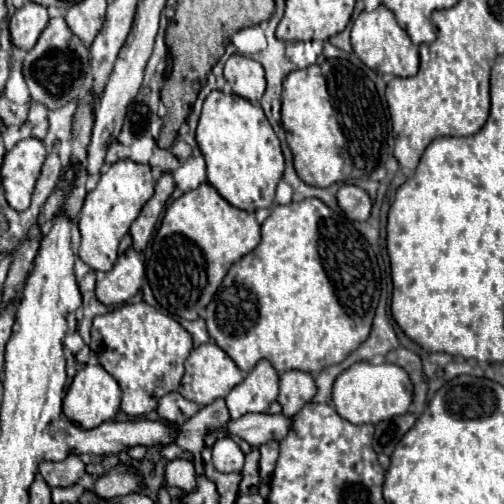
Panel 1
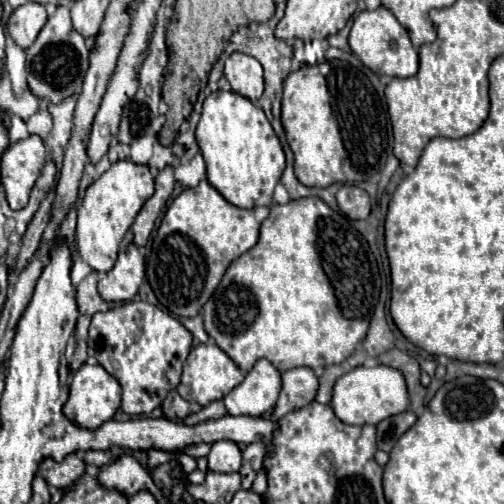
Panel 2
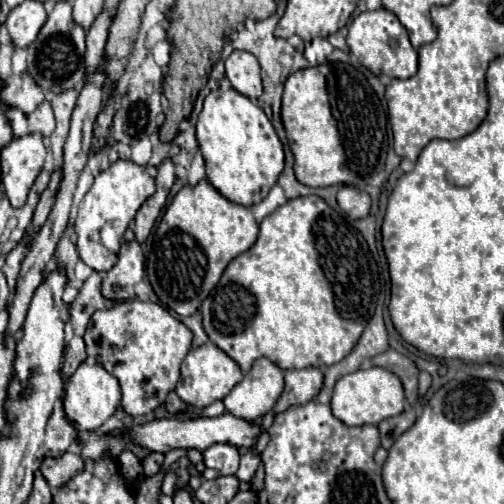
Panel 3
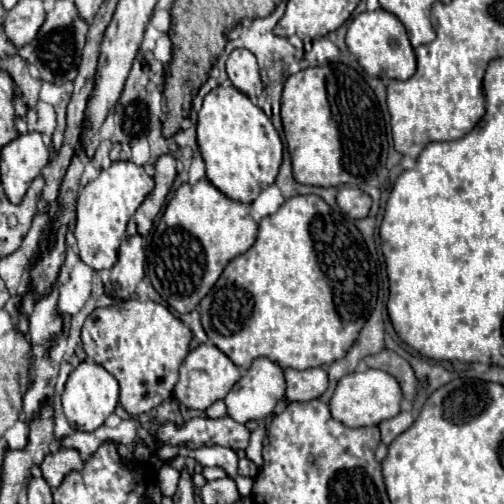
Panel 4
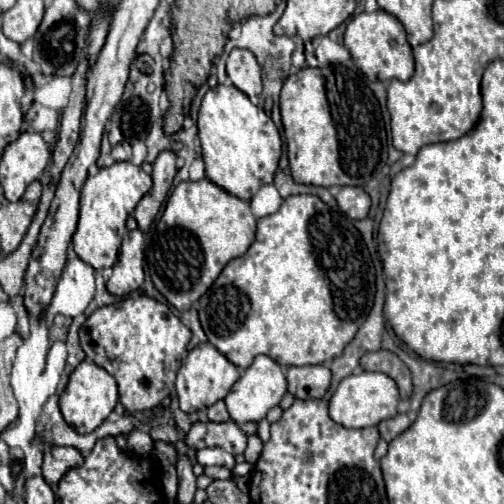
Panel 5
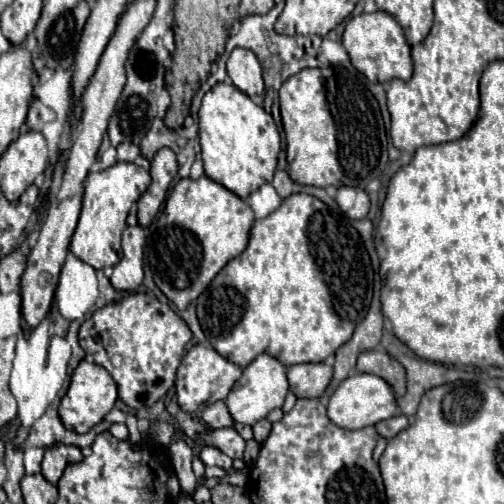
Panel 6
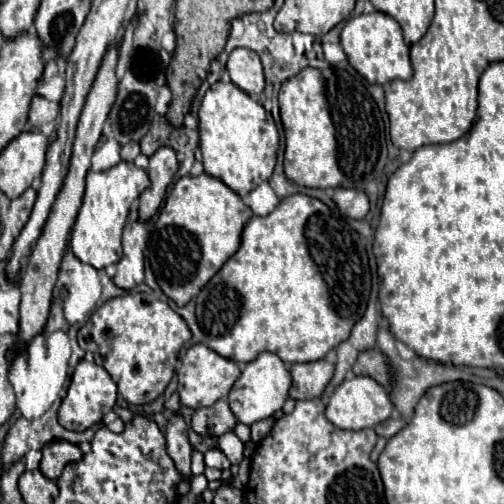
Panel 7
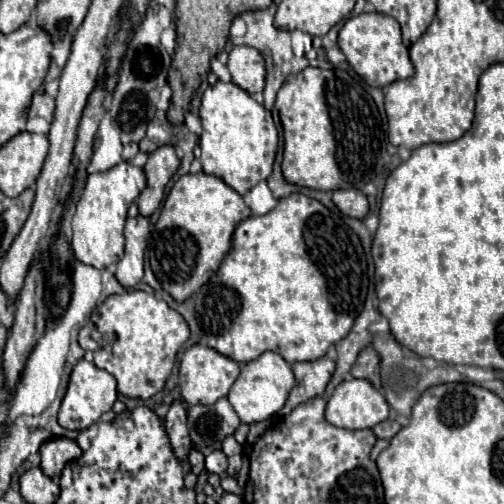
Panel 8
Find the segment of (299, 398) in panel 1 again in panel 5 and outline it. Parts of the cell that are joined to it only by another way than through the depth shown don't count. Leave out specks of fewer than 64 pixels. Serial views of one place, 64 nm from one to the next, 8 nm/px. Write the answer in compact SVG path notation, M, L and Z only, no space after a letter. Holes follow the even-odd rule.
M326 364L318 366L290 366L286 370L288 392L300 400L322 398L330 386L332 372ZM254 434L254 436L248 438L248 448L246 448L246 452L244 452L246 462L254 466L256 460L258 460L258 456L260 456L260 452L262 452L262 440Z

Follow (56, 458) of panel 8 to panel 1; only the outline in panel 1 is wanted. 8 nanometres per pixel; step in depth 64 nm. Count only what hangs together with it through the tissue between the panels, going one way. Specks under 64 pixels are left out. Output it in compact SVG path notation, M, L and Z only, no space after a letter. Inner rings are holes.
M76 454L68 456L62 462L42 462L40 464L40 474L50 488L74 486L84 476L84 472L86 472L86 466Z

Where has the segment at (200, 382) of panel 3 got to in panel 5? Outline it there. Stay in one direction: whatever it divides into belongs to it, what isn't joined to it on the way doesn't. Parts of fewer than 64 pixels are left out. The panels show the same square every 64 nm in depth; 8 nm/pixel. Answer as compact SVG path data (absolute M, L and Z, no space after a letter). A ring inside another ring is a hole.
M198 344L182 360L182 366L176 376L176 396L178 396L180 408L184 412L198 412L198 410L210 408L214 402L226 398L226 394L230 392L232 384L238 378L240 378L238 366L234 366L224 354L212 348L212 344Z

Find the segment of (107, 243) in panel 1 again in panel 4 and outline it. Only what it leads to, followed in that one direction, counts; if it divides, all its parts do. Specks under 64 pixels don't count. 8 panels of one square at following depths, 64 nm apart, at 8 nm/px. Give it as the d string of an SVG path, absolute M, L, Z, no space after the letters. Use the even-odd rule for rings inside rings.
M114 162L110 168L102 170L96 180L90 180L78 194L78 220L76 220L76 244L82 262L94 270L112 268L118 258L118 246L126 234L126 222L134 216L142 200L152 192L154 180L144 172L142 166L134 162Z

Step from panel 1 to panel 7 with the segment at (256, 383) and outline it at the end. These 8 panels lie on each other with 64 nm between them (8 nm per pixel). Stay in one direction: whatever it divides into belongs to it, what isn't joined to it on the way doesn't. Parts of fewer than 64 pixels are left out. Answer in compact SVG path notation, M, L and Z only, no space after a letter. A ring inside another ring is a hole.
M262 352L256 360L248 362L240 374L240 378L234 382L230 394L228 394L228 404L232 408L232 412L238 416L238 420L242 424L254 424L258 420L270 418L274 412L278 412L286 398L288 398L288 390L292 386L292 376L288 366L272 352Z

